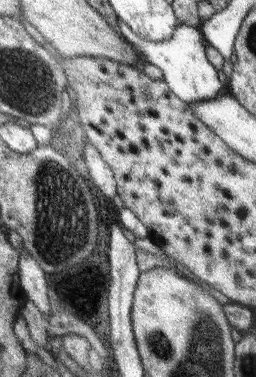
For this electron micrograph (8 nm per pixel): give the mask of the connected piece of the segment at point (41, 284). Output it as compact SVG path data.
M20 250L19 256L19 284L22 287L24 298L30 300L39 312L48 317L50 313L50 300L47 298L46 290L47 274L35 263L35 260L29 256L25 250Z

